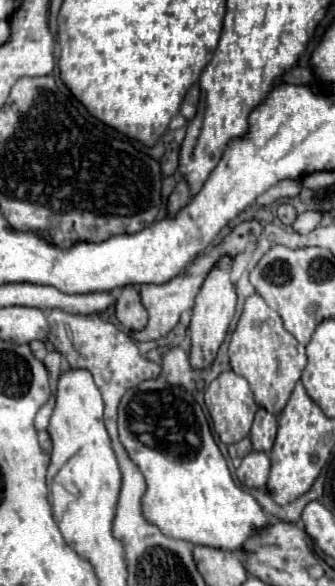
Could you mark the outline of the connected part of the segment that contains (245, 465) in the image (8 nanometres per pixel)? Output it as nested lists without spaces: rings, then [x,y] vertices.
[[[250,452],[242,458],[240,468],[236,470],[238,480],[246,488],[264,488],[270,474],[270,458],[264,452]]]

